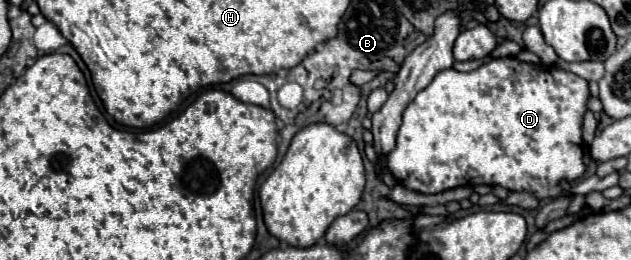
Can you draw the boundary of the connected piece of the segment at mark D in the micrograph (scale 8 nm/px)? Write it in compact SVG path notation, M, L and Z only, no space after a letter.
M515 57L493 59L471 73L445 69L405 109L397 147L387 157L389 171L403 187L419 193L439 193L483 181L491 187L501 185L509 191L527 191L537 199L557 197L563 193L557 187L559 179L573 181L585 171L581 161L581 123L587 111L587 97L587 81L575 73L523 63Z

